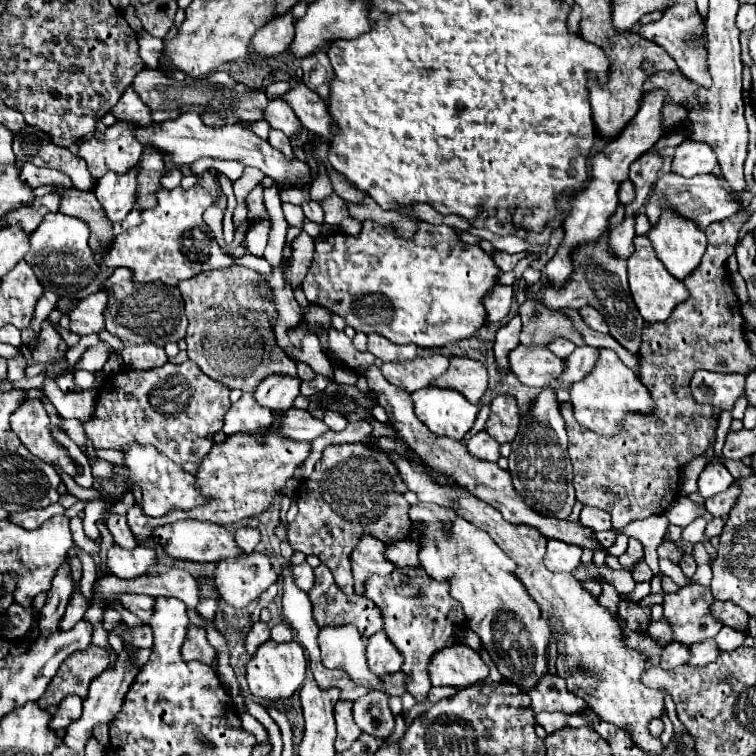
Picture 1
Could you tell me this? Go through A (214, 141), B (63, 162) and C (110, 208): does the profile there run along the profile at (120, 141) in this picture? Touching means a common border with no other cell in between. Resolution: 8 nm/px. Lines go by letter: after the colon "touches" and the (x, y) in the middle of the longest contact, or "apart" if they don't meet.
A: touches (137, 137)
B: touches (86, 165)
C: touches (117, 172)

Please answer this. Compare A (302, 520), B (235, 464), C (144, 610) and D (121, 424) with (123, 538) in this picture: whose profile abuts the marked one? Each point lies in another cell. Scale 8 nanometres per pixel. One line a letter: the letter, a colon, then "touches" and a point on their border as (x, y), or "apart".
A: apart
B: touches (130, 529)
C: apart
D: apart

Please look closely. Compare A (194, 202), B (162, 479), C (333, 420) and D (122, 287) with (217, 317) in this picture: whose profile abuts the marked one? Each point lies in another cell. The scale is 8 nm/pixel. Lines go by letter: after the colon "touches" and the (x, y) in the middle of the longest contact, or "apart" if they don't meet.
A: touches (203, 272)
B: apart
C: apart
D: touches (184, 310)

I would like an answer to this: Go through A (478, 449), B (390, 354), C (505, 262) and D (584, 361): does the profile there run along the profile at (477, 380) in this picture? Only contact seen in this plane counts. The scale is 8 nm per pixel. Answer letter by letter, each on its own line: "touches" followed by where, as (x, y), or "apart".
A: apart
B: apart
C: apart
D: apart

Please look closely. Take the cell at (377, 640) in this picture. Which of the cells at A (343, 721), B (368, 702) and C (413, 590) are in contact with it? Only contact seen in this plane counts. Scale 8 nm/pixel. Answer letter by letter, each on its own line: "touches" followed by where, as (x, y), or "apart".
A: apart
B: apart
C: touches (394, 646)

